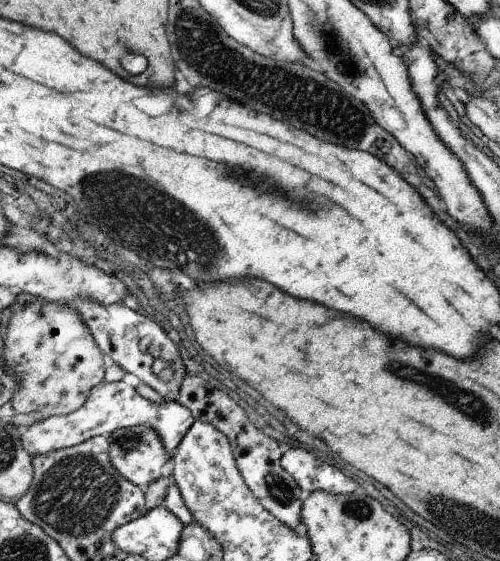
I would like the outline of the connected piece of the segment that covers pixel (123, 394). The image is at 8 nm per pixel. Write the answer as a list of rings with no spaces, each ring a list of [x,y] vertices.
[[[102,382],[89,394],[88,400],[78,411],[68,414],[55,414],[46,416],[30,427],[20,428],[22,445],[33,457],[46,453],[60,451],[84,443],[96,436],[109,436],[120,428],[130,428],[138,425],[148,425],[160,433],[160,441],[168,453],[181,445],[189,430],[193,428],[196,420],[193,413],[179,402],[166,402],[162,404],[149,401],[131,385],[118,382]]]

